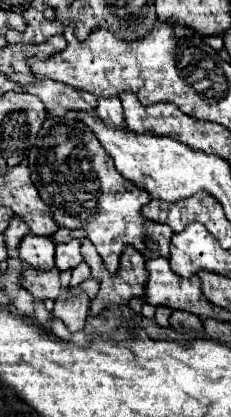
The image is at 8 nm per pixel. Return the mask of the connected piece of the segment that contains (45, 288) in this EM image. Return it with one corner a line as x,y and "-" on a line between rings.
23,269
21,277
19,277
19,285
23,289
27,289
37,301
45,301
51,299
55,301
57,295
61,295
61,283
59,283
59,271
33,271
33,269

